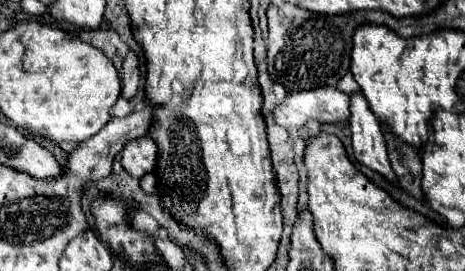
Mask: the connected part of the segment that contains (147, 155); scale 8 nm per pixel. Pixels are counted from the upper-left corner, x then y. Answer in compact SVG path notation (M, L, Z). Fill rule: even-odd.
M149 135L141 137L123 147L121 165L129 175L141 179L143 175L153 173L157 169L157 151L157 143Z

